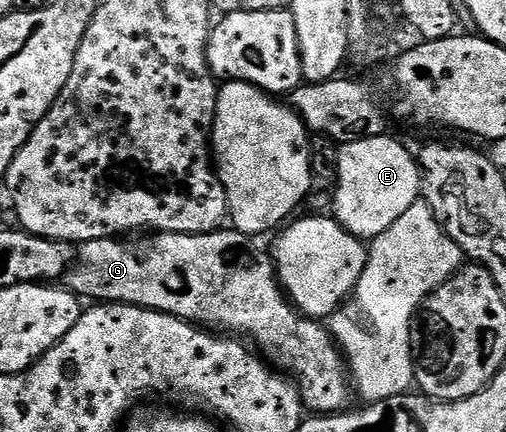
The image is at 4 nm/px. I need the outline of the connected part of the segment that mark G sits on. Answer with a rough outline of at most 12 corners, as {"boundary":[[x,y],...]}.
{"boundary":[[233,229],[93,239],[66,290],[250,335],[307,412],[350,403],[335,336]]}

